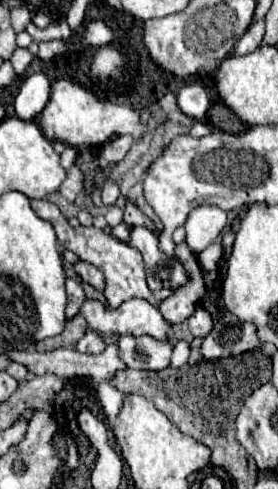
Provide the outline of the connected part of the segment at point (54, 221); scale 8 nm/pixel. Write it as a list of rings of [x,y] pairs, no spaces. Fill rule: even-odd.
[[[31,200],[31,208],[35,210],[35,214],[47,222],[51,222],[51,226],[55,228],[57,232],[57,240],[61,242],[61,246],[65,246],[67,250],[73,250],[81,260],[97,266],[103,274],[105,274],[105,282],[107,282],[107,288],[105,288],[105,298],[107,298],[107,304],[111,308],[117,308],[121,306],[125,300],[131,300],[131,298],[143,298],[147,302],[151,302],[153,306],[159,306],[161,300],[169,298],[173,294],[173,290],[159,290],[159,292],[151,292],[147,282],[145,282],[145,270],[143,270],[143,258],[139,256],[139,252],[135,252],[135,248],[131,248],[129,244],[123,244],[119,242],[115,236],[111,234],[105,234],[103,230],[95,228],[95,226],[79,226],[79,228],[73,228],[61,214],[61,210],[51,204],[49,200]]]

